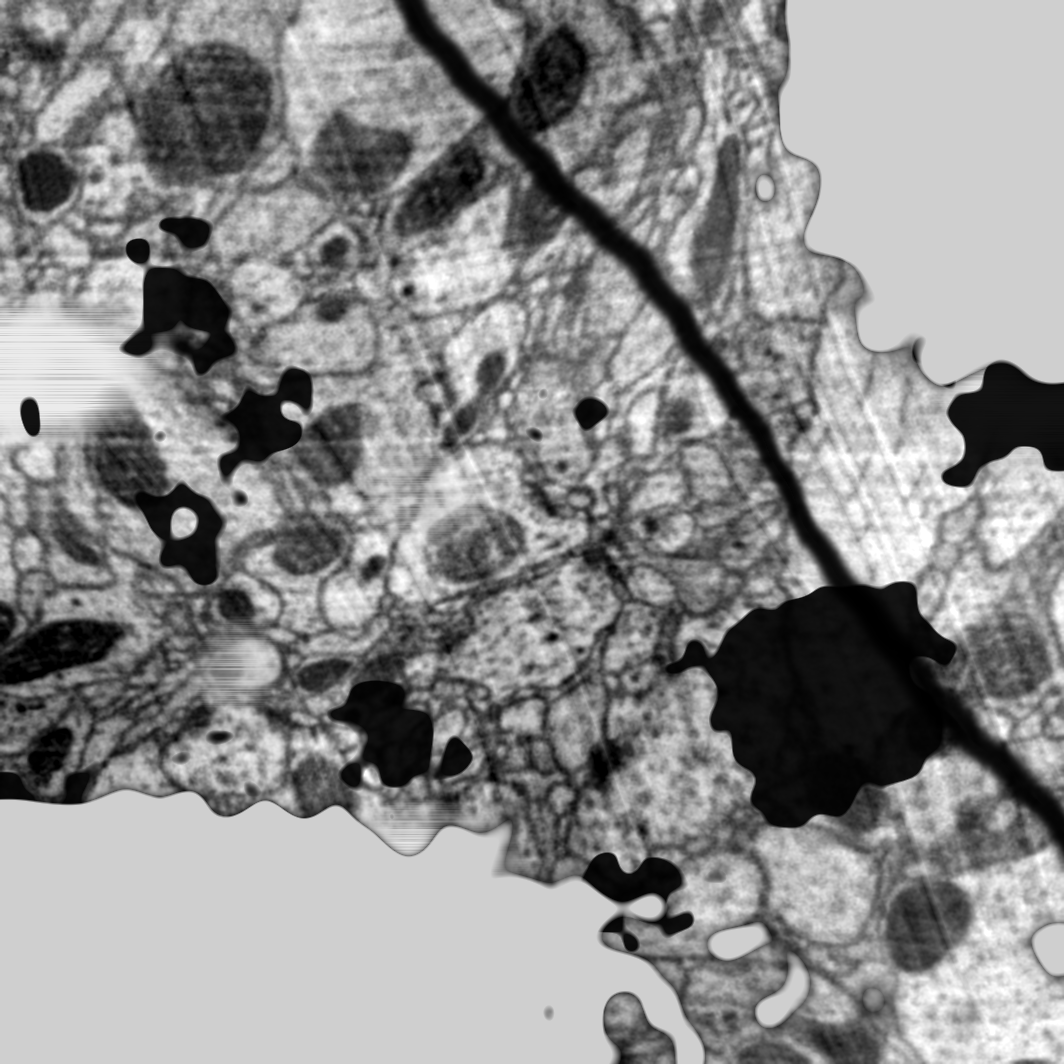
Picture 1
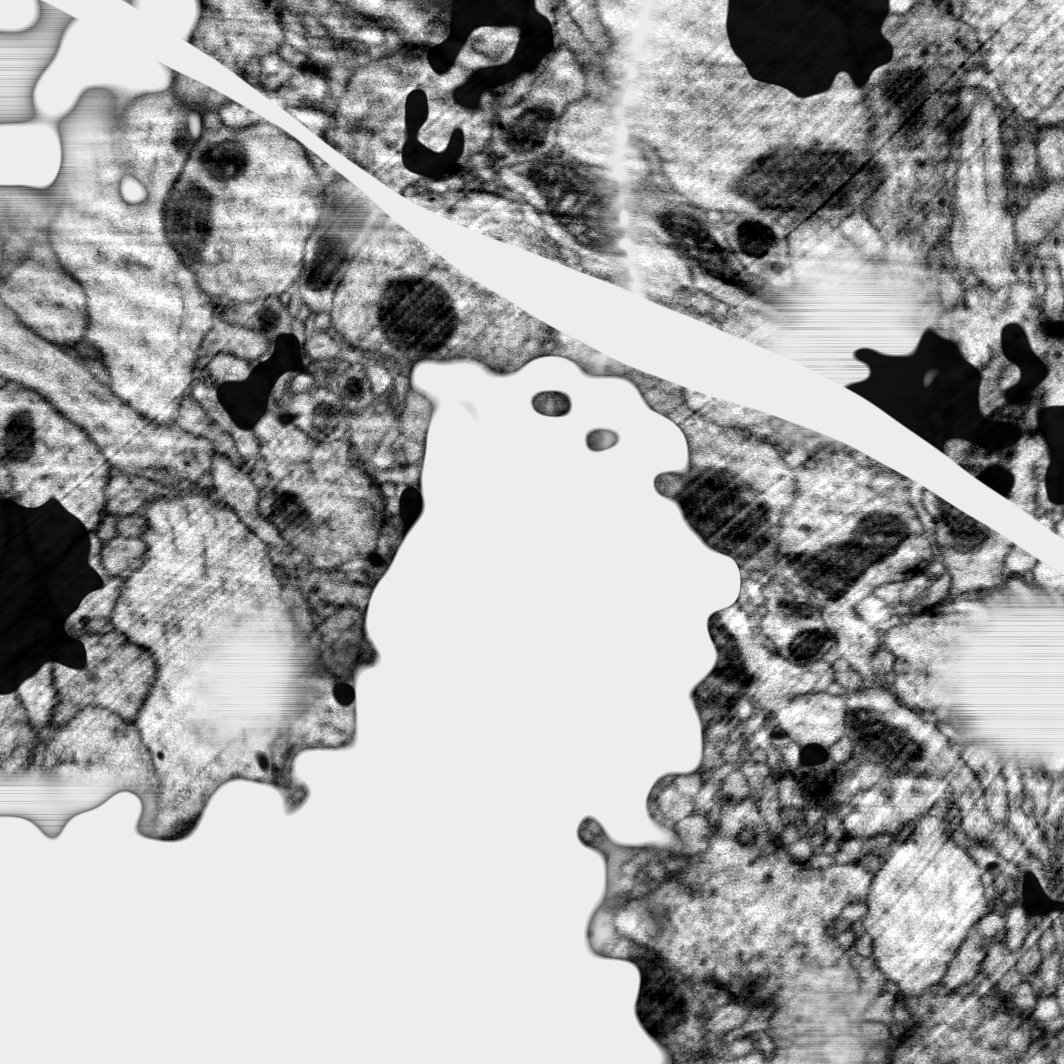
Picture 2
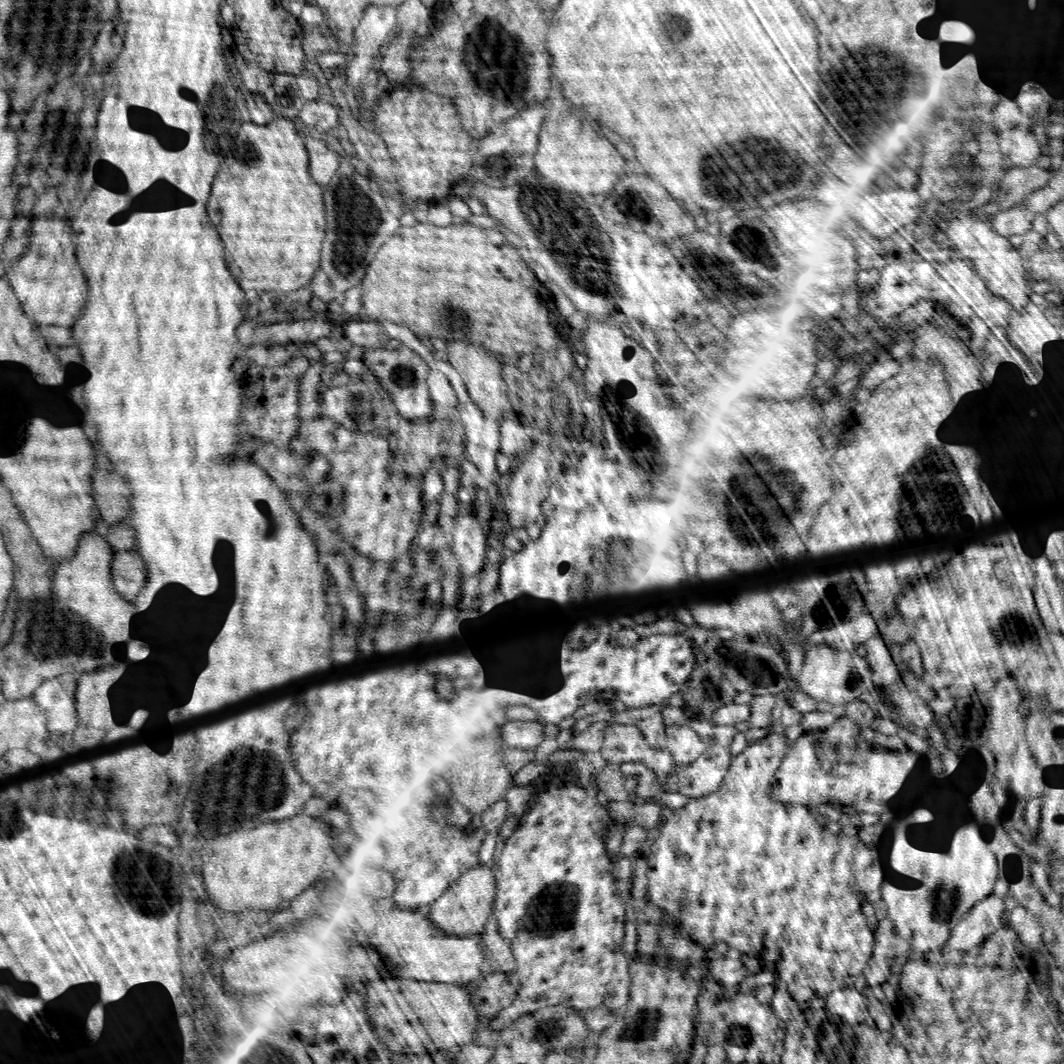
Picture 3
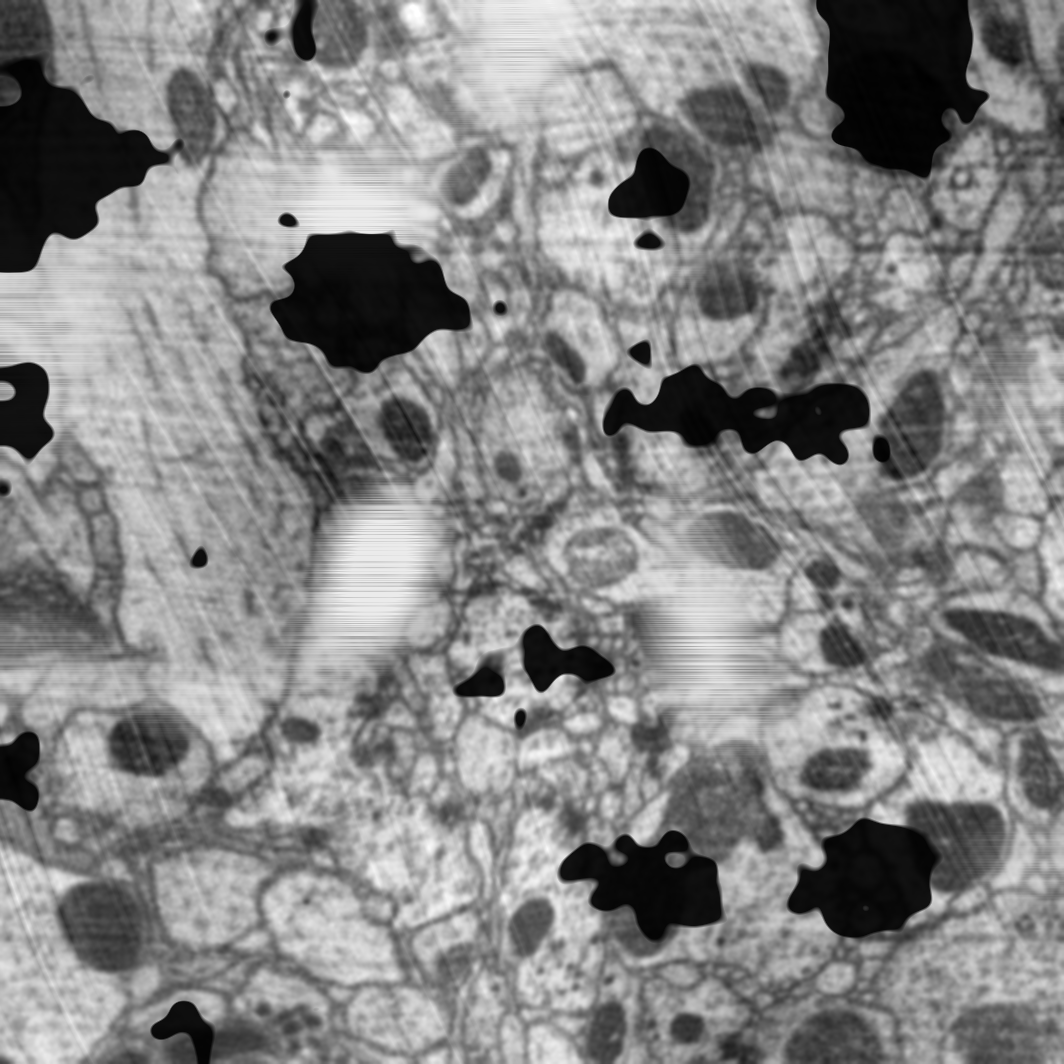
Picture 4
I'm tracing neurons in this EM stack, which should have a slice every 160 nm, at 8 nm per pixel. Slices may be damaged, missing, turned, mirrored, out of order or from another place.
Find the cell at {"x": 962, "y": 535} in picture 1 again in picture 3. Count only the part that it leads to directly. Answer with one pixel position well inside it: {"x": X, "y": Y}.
{"x": 111, "y": 495}

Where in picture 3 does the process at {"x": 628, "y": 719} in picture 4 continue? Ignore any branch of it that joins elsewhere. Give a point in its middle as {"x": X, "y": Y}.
{"x": 685, "y": 746}

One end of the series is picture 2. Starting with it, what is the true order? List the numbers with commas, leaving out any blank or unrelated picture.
2, 3, 1, 4

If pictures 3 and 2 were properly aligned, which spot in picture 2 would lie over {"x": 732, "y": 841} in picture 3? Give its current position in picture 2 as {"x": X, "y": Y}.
{"x": 709, "y": 886}

